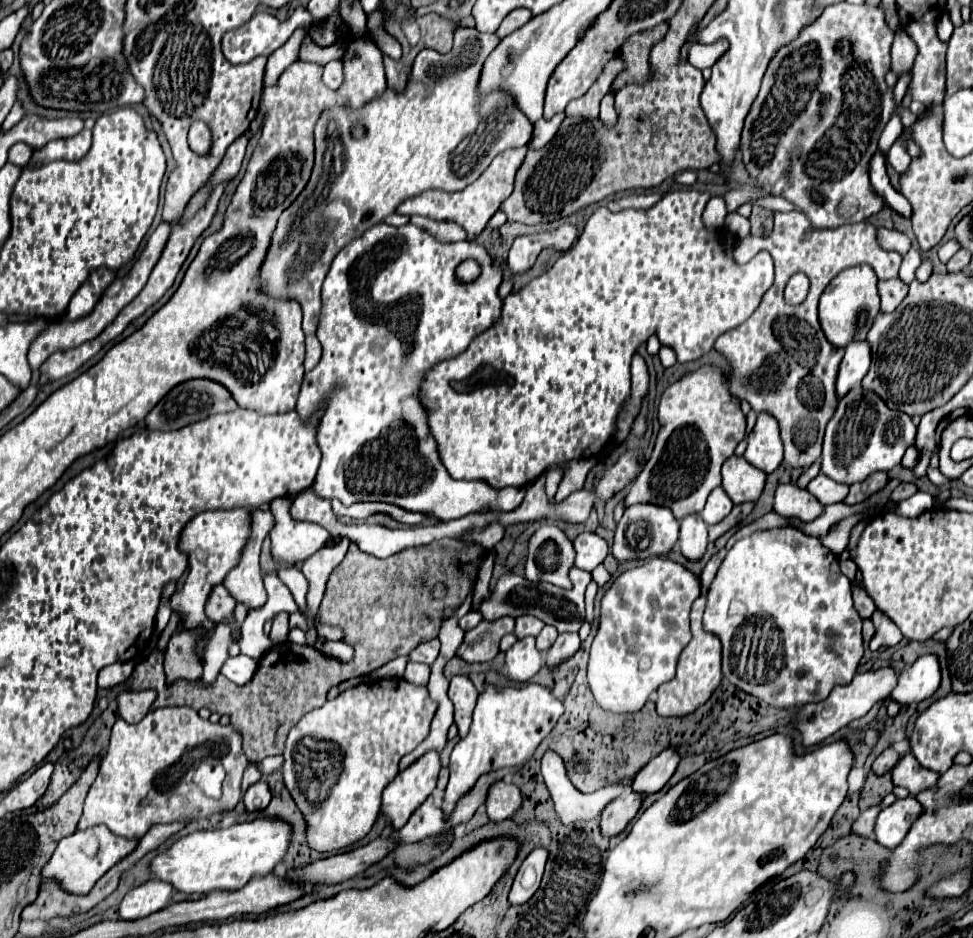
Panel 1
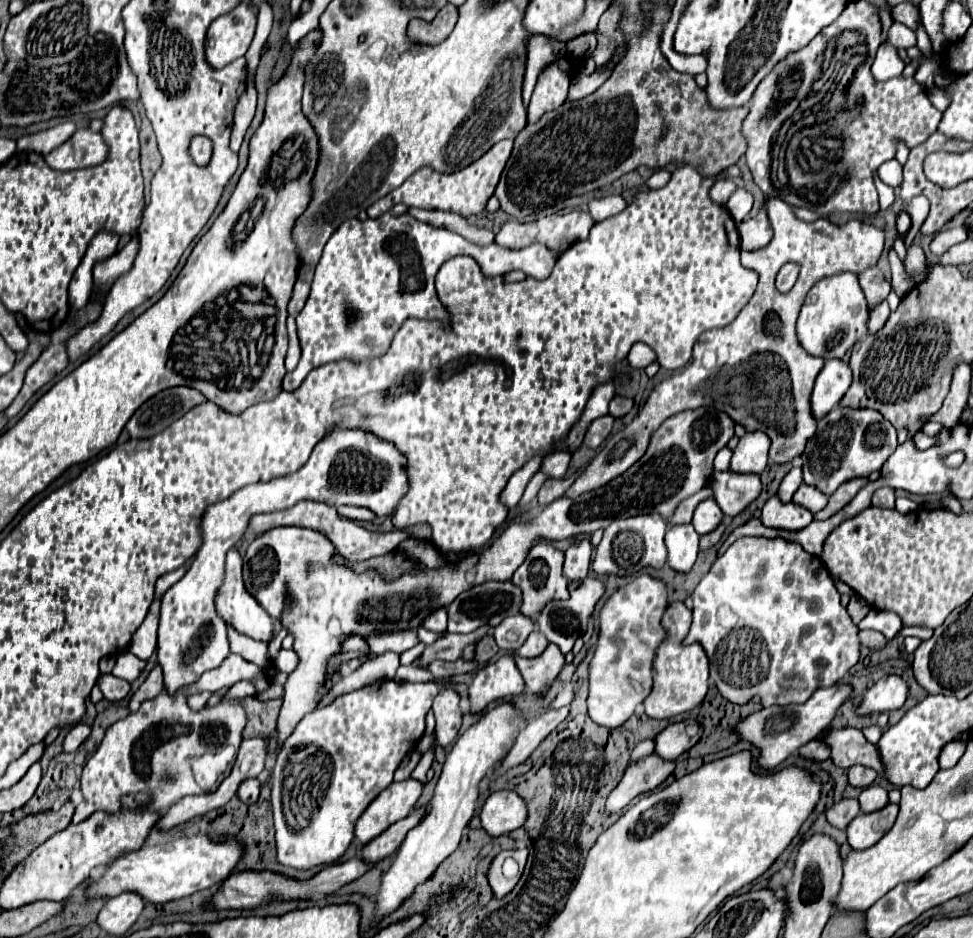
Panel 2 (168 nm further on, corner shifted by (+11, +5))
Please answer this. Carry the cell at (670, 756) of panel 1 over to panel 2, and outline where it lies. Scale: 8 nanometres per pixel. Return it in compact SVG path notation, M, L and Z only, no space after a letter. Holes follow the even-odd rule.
M686 719L674 725L668 725L658 737L656 737L656 755L674 761L688 749L692 749L702 737L702 725L694 719ZM690 729L690 737L688 737Z

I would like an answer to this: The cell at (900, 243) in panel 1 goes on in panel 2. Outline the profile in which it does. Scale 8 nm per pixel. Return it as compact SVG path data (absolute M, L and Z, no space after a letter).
M894 249L890 251L888 259L890 259L890 267L892 267L892 289L894 289L896 295L902 299L904 293L908 293L914 285L908 281L908 275L906 275L906 271L904 271L904 265L902 265L902 261L898 259L898 255L894 253Z

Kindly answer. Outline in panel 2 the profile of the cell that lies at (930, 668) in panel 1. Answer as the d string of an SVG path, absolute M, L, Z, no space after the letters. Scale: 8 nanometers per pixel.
M886 675L874 683L862 697L856 713L860 717L880 715L886 711L900 709L908 697L908 685L898 675Z

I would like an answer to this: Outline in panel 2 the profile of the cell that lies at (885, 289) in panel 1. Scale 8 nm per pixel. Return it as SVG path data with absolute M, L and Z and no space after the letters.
M880 303L872 313L870 313L870 321L868 321L868 333L878 333L880 327L884 327L884 321L888 321L890 309L888 303Z

